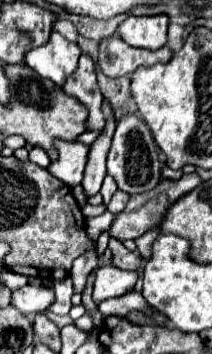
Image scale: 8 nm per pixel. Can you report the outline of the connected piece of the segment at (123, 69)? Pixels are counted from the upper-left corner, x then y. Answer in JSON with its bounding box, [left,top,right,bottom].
[99,36,173,78]

